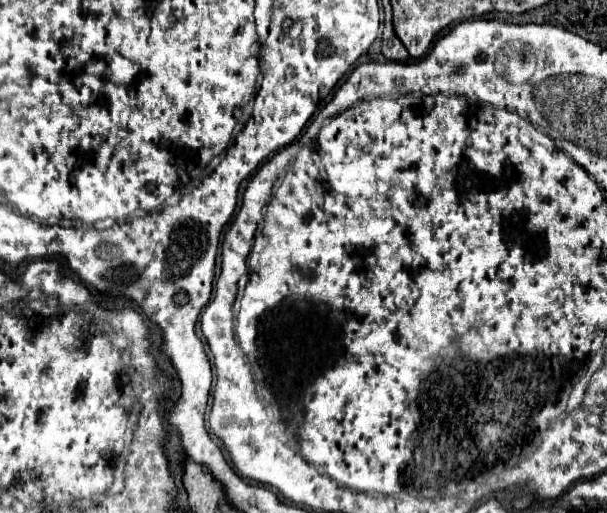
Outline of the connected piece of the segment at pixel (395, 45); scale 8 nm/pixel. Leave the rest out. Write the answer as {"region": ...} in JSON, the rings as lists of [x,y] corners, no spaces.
{"region":[[[384,28],[384,40],[382,40],[382,54],[388,58],[388,60],[398,60],[398,62],[404,62],[408,60],[408,50],[404,48],[404,44],[398,40],[398,36],[394,34],[392,28]]]}

